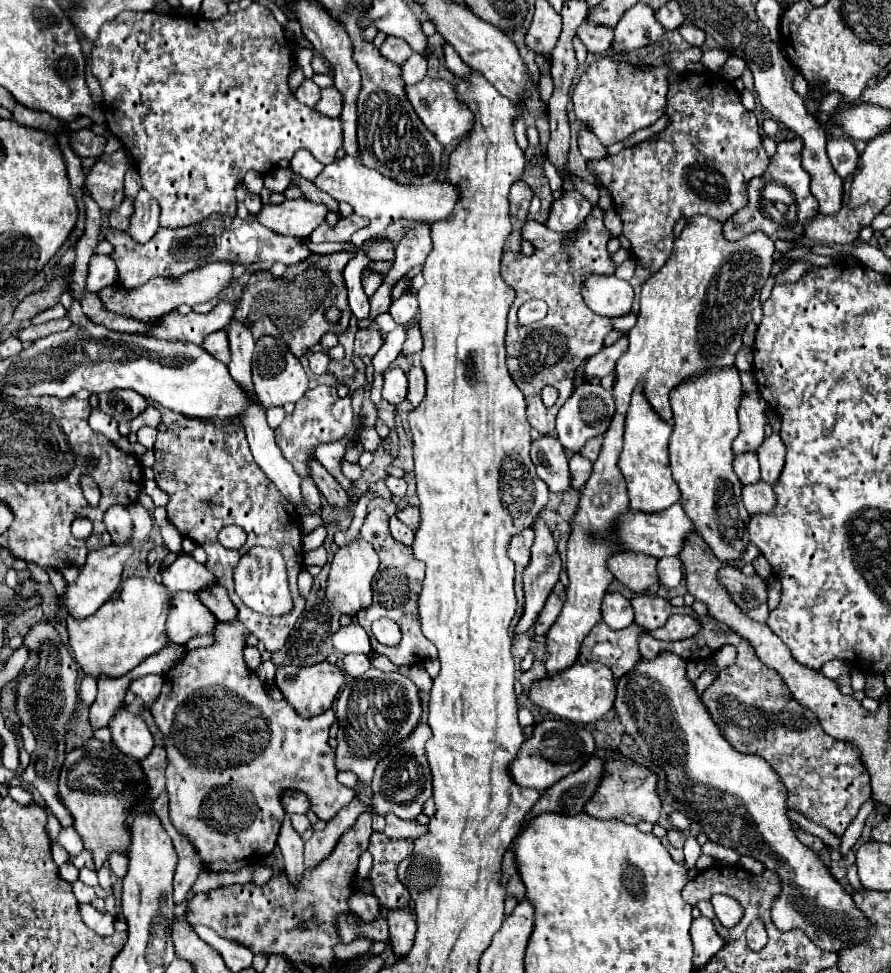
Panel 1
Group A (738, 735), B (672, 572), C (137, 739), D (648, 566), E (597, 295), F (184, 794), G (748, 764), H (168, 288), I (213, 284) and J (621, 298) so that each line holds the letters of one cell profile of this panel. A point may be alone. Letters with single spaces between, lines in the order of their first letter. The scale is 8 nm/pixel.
A
B
C
D
E J
F
G
H I

